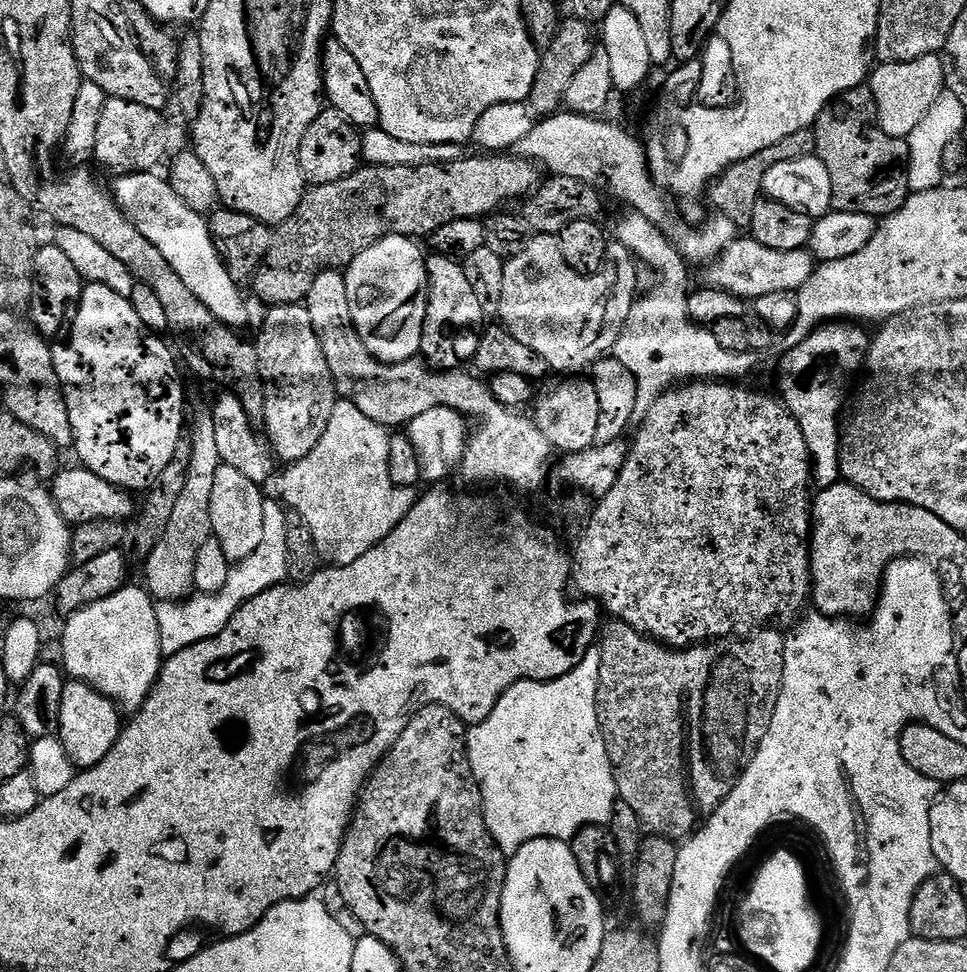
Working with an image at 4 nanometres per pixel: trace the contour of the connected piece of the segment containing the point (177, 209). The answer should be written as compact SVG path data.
M150 171L116 176L113 179L113 184L110 184L110 191L116 198L116 205L124 211L131 224L138 226L138 230L142 230L143 236L155 248L162 250L162 258L166 258L166 262L170 262L170 266L174 266L174 274L178 274L178 278L182 278L182 282L186 282L186 286L190 286L190 291L197 298L202 298L202 302L221 322L237 330L243 329L243 324L248 320L248 308L244 305L243 294L240 293L243 291L241 285L236 284L234 278L230 278L230 274L226 270L212 241L207 219L201 213L190 210L190 206L186 206L186 202L172 189L172 185L163 175L156 175L155 171Z

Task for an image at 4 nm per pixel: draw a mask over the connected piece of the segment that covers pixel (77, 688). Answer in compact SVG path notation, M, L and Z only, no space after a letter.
M69 679L62 690L62 714L58 739L66 750L70 762L77 769L93 768L110 754L114 742L118 742L122 727L121 709L110 698L81 680Z

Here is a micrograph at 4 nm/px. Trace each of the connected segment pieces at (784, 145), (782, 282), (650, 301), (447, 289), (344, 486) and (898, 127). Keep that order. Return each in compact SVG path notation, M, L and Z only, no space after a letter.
M803 128L798 130L798 134L790 134L786 138L782 138L782 142L774 142L774 146L766 146L766 150L758 150L758 154L750 154L750 158L742 158L742 162L734 162L734 166L727 168L719 178L714 181L708 190L707 199L712 199L712 204L717 213L726 218L730 218L730 222L734 222L734 226L738 230L750 229L750 218L754 218L754 206L762 198L763 179L774 166L783 163L794 162L795 159L810 158L816 155L816 133L812 128Z
M738 238L703 269L703 283L709 288L721 288L730 294L740 297L745 302L755 302L762 294L782 294L783 292L799 292L812 273L818 267L811 251L770 250L770 246L762 246L762 242L751 238Z
M628 210L625 211L626 214L621 218L620 221L616 224L616 236L614 232L614 240L615 243L621 244L622 246L626 246L626 250L630 250L632 255L636 257L637 261L649 264L652 268L657 268L660 271L660 285L657 286L656 289L653 290L652 293L649 294L648 297L637 299L636 303L632 306L632 317L628 320L628 323L624 325L624 331L620 332L619 338L613 343L612 352L614 357L624 363L626 367L629 368L630 371L636 376L637 380L637 402L639 404L639 411L641 413L649 412L654 406L654 402L660 395L669 388L673 387L677 382L728 382L733 378L740 378L736 376L744 376L748 371L751 370L752 367L755 366L757 357L753 355L753 353L746 352L735 352L734 350L722 350L722 346L718 346L718 342L714 339L714 334L712 333L711 327L701 326L696 324L690 318L690 314L688 313L688 293L690 291L690 285L688 285L688 268L690 269L689 261L685 260L683 256L680 255L679 248L676 247L675 243L671 239L667 240L666 237L663 236L661 225L655 224L654 222L650 222L650 218L646 218L642 214L638 214L637 212Z
M432 254L427 257L426 263L428 305L419 355L430 368L456 370L461 367L460 351L464 348L464 335L467 334L468 328L479 329L485 323L486 317L482 306L478 303L478 297L474 295L474 290L466 278L466 270L461 261Z
M337 399L334 410L330 410L330 422L326 422L326 434L322 434L322 439L318 441L318 446L314 446L314 450L310 450L310 454L306 454L306 458L302 458L296 464L289 464L283 470L284 477L280 480L279 499L291 511L297 512L302 518L302 522L310 530L310 534L314 534L314 546L318 550L321 561L327 562L332 566L341 564L349 564L358 558L362 558L362 554L366 554L366 550L370 550L378 542L382 542L390 534L390 530L394 530L394 526L398 526L398 522L402 522L402 518L406 518L406 514L410 514L410 510L415 506L418 499L416 488L400 488L390 478L390 442L392 436L389 429L383 424L374 422L374 418L366 418L366 414L362 414L362 410L358 410L358 406L354 406L354 402L349 400Z
M935 55L918 58L914 62L880 64L871 73L870 87L878 110L880 128L891 136L907 138L914 126L918 126L918 122L930 114L930 106L934 106L934 102L938 102L940 95L946 91L944 61Z

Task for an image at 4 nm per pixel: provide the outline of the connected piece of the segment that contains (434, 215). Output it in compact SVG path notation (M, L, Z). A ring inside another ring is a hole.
M468 154L463 160L454 160L450 164L361 166L354 174L343 176L338 182L309 187L296 213L275 229L270 250L252 279L251 291L256 291L264 306L304 304L310 294L310 286L314 286L314 278L318 278L320 272L347 269L362 250L374 246L383 236L431 237L432 232L446 226L446 222L454 222L458 218L484 218L503 209L507 200L523 201L541 183L541 169L533 161L522 160L512 154L476 155L480 156Z

